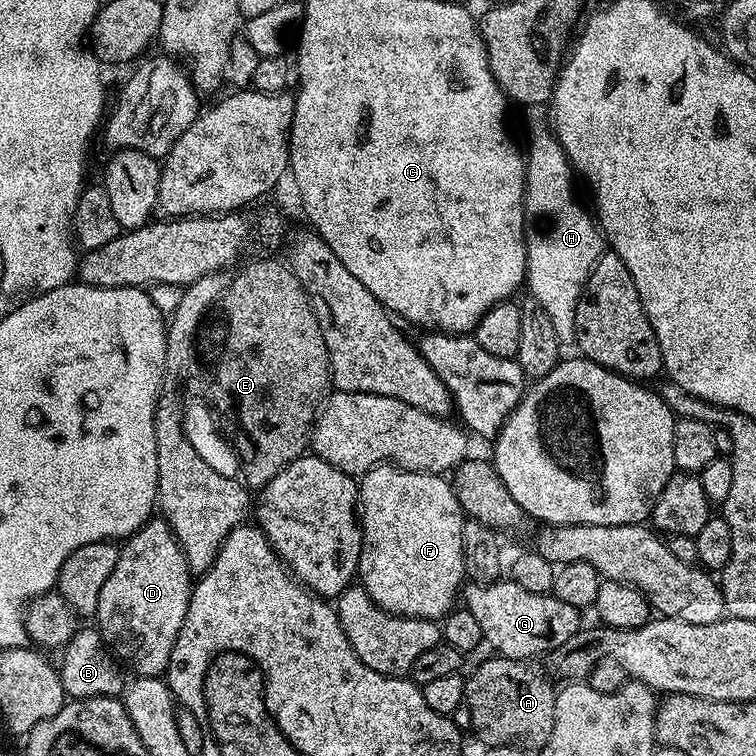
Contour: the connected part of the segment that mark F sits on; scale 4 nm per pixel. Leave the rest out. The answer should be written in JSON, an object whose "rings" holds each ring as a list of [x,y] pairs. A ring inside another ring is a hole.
{"rings":[[[380,464],[359,477],[358,519],[362,550],[358,584],[379,608],[395,616],[439,621],[452,612],[465,583],[462,526],[466,517],[455,487],[444,480],[447,479],[443,475],[434,472],[411,472],[409,468],[398,468],[395,464]]]}

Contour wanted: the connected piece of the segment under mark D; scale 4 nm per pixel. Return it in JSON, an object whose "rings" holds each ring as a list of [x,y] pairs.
{"rings":[[[162,518],[148,519],[119,549],[114,571],[98,594],[94,624],[115,659],[128,663],[136,676],[160,676],[167,673],[178,630],[182,630],[194,576],[174,530]]]}

